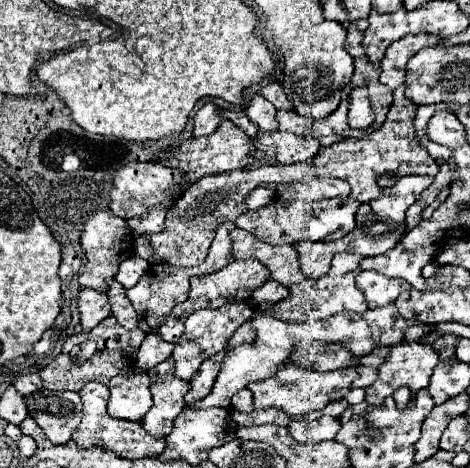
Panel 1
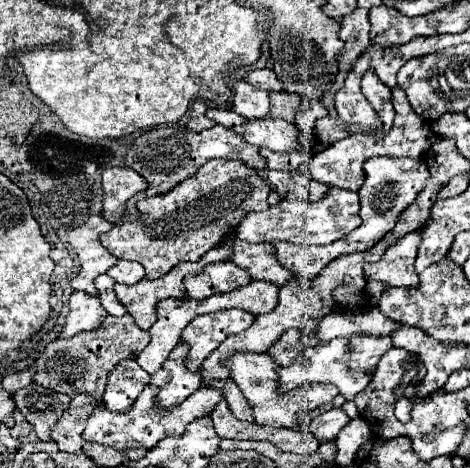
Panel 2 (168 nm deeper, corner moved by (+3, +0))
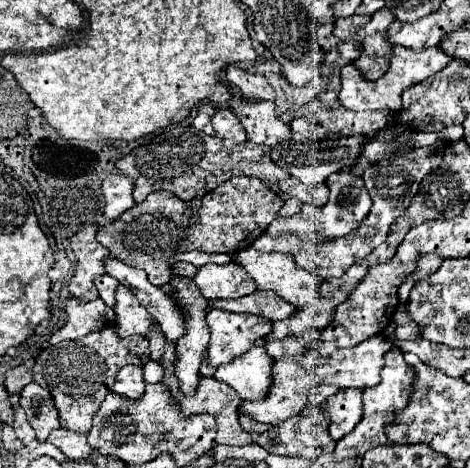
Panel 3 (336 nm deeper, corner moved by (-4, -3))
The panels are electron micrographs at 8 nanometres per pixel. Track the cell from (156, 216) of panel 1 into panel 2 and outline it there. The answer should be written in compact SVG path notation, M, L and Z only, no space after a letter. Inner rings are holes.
M178 124L154 128L154 130L140 134L124 158L126 158L126 166L132 168L134 172L138 172L140 176L144 176L146 180L148 180L148 176L150 178L156 176L156 180L152 180L152 184L148 186L146 192L140 192L140 194L132 196L132 200L128 200L126 214L130 214L130 218L132 218L132 214L136 214L136 202L138 200L144 200L148 196L156 196L156 194L164 194L164 192L172 190L176 184L194 176L198 172L198 168L212 158L240 160L254 170L266 168L266 160L260 156L260 148L248 144L240 134L236 134L224 126L214 126L214 128L204 130L204 132L192 132L186 126L178 126Z

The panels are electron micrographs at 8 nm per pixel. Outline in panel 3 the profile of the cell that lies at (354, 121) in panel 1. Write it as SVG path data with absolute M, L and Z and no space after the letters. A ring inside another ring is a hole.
M395 45L391 55L389 55L389 67L383 73L383 77L379 77L377 81L369 81L363 77L363 73L355 67L355 65L343 65L341 67L341 93L339 93L339 101L345 109L351 111L375 111L375 109L391 109L393 113L401 109L401 93L411 87L411 83L415 81L423 81L431 75L435 75L437 71L441 71L447 63L449 63L449 53L445 53L441 47L433 47L433 49L423 49L423 51L411 51L407 47L399 47Z

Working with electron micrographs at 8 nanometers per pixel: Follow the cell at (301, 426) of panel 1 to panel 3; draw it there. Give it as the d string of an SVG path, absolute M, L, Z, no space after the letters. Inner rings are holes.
M339 389L337 395L329 397L323 409L329 415L329 435L339 441L345 437L353 427L359 423L363 405L361 405L361 391L351 391L351 389Z

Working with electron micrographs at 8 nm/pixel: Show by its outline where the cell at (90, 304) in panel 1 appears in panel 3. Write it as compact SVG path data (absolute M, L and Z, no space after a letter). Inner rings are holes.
M71 297L65 311L65 325L51 336L51 345L57 345L61 341L79 340L89 333L103 331L115 323L115 311L107 307L101 299L81 301L77 297Z

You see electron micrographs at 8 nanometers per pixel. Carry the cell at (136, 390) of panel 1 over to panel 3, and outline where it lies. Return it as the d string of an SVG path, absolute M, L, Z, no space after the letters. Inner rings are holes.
M125 365L117 373L117 381L111 387L113 393L127 397L127 399L139 399L145 393L145 379L143 379L143 367L141 365Z

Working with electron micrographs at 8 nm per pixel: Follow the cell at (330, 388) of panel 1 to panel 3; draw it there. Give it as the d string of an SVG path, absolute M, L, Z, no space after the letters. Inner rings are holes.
M259 339L249 351L231 363L219 365L215 379L233 387L243 401L261 401L269 395L269 387L273 385L271 367L273 359L267 355L263 339Z

